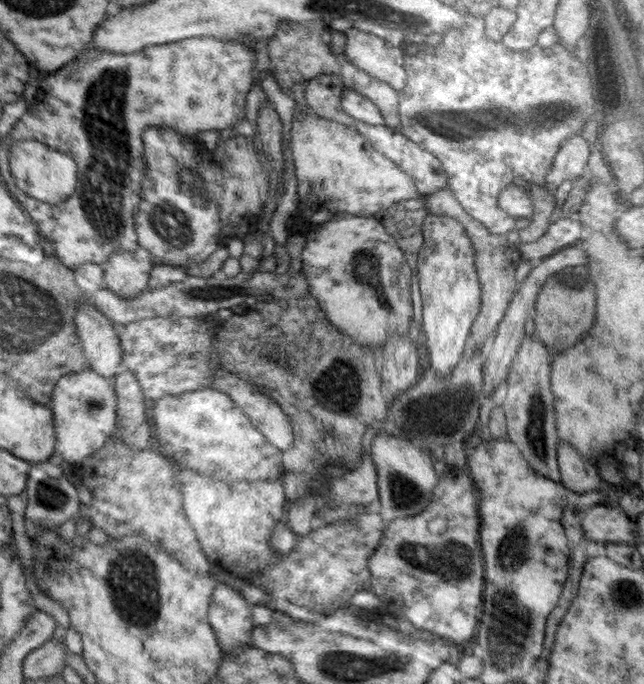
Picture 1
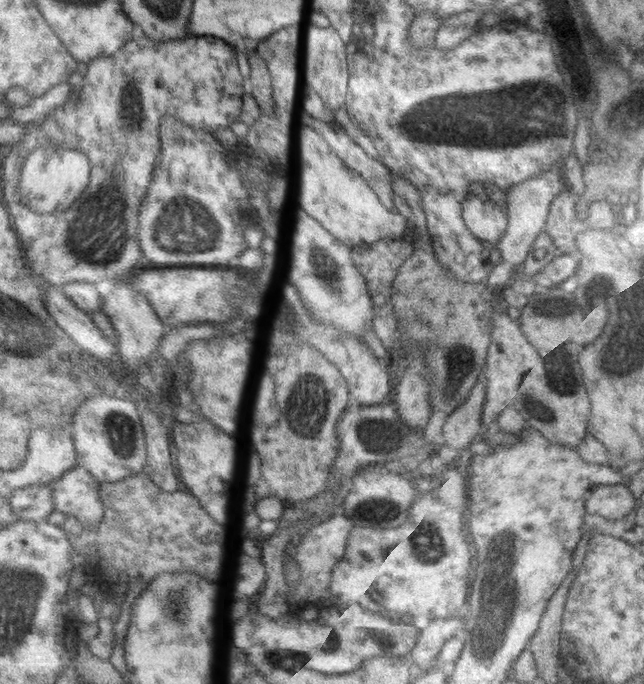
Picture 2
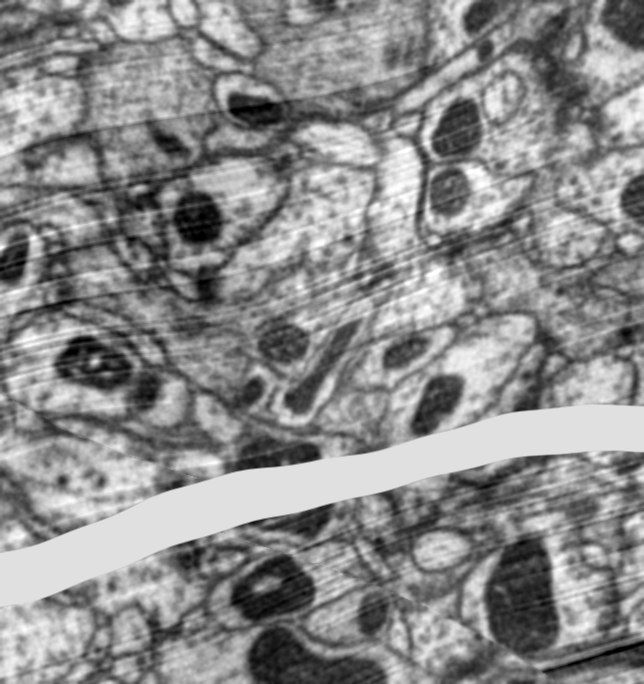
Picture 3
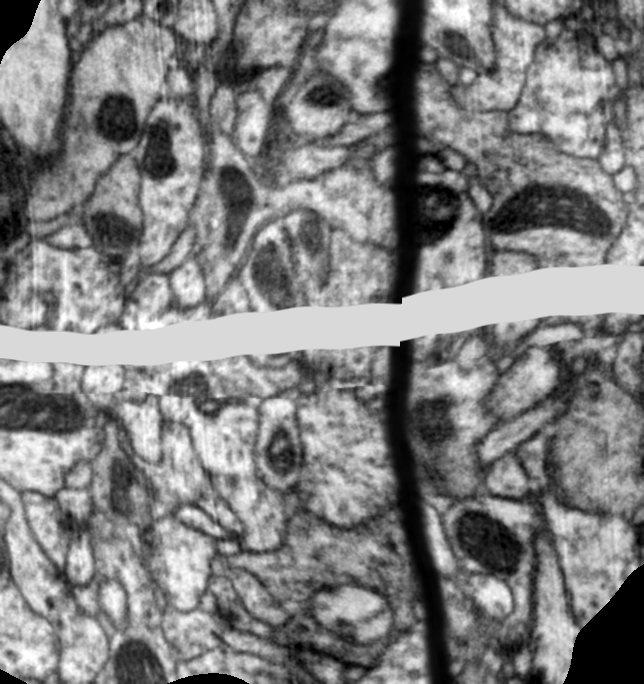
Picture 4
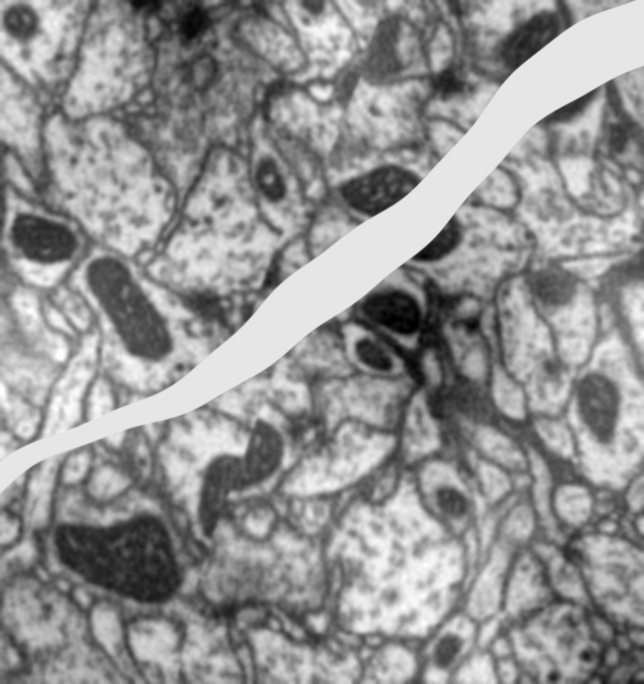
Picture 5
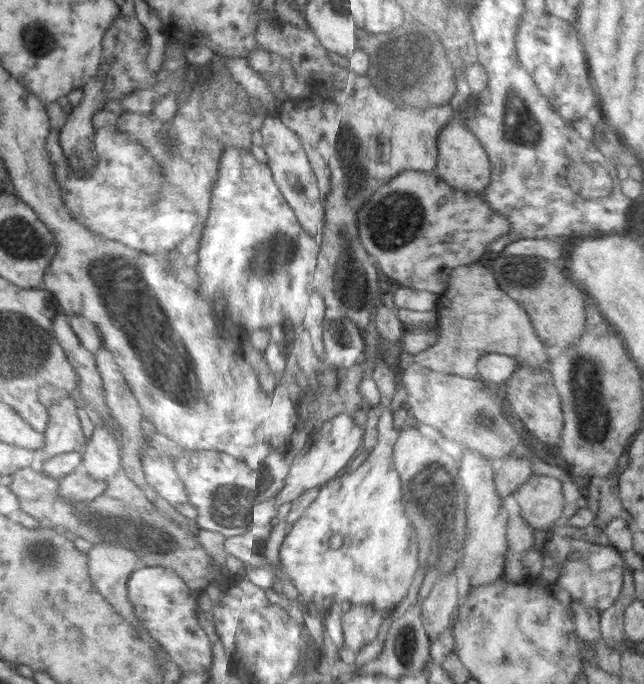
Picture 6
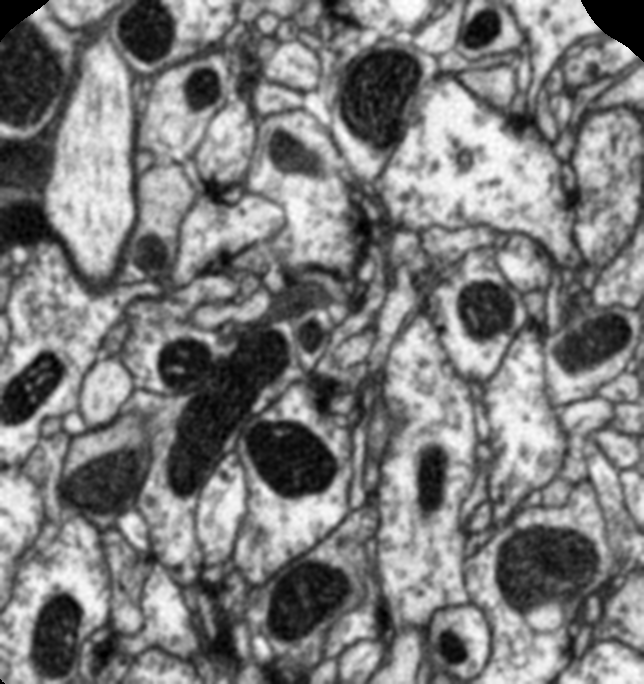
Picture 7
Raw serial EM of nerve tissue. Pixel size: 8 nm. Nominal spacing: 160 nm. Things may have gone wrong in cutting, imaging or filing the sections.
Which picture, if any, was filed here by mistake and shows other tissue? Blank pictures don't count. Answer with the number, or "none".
none

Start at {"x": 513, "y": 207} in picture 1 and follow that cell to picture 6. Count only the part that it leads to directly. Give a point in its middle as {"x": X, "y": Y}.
{"x": 462, "y": 162}

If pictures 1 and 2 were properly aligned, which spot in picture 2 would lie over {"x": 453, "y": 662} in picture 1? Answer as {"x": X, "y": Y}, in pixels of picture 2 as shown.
{"x": 439, "y": 643}

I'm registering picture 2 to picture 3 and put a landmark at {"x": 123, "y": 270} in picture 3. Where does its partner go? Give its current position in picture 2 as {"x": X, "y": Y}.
{"x": 261, "y": 556}

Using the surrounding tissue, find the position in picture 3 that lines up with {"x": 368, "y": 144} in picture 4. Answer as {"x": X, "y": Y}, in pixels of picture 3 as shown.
{"x": 175, "y": 355}

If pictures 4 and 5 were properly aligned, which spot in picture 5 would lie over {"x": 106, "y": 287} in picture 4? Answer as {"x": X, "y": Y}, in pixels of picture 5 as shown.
{"x": 548, "y": 238}

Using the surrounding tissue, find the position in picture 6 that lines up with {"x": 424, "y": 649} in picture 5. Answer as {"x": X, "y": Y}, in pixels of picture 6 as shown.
{"x": 392, "y": 628}

